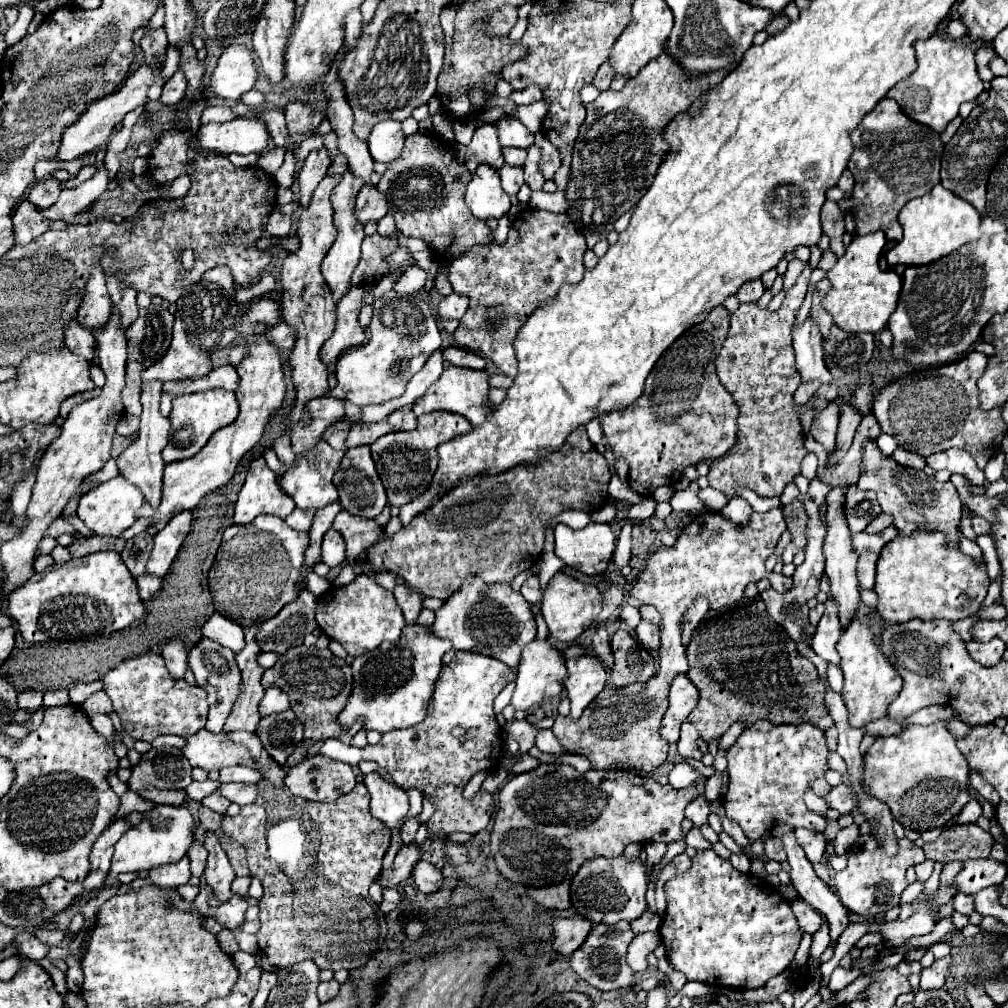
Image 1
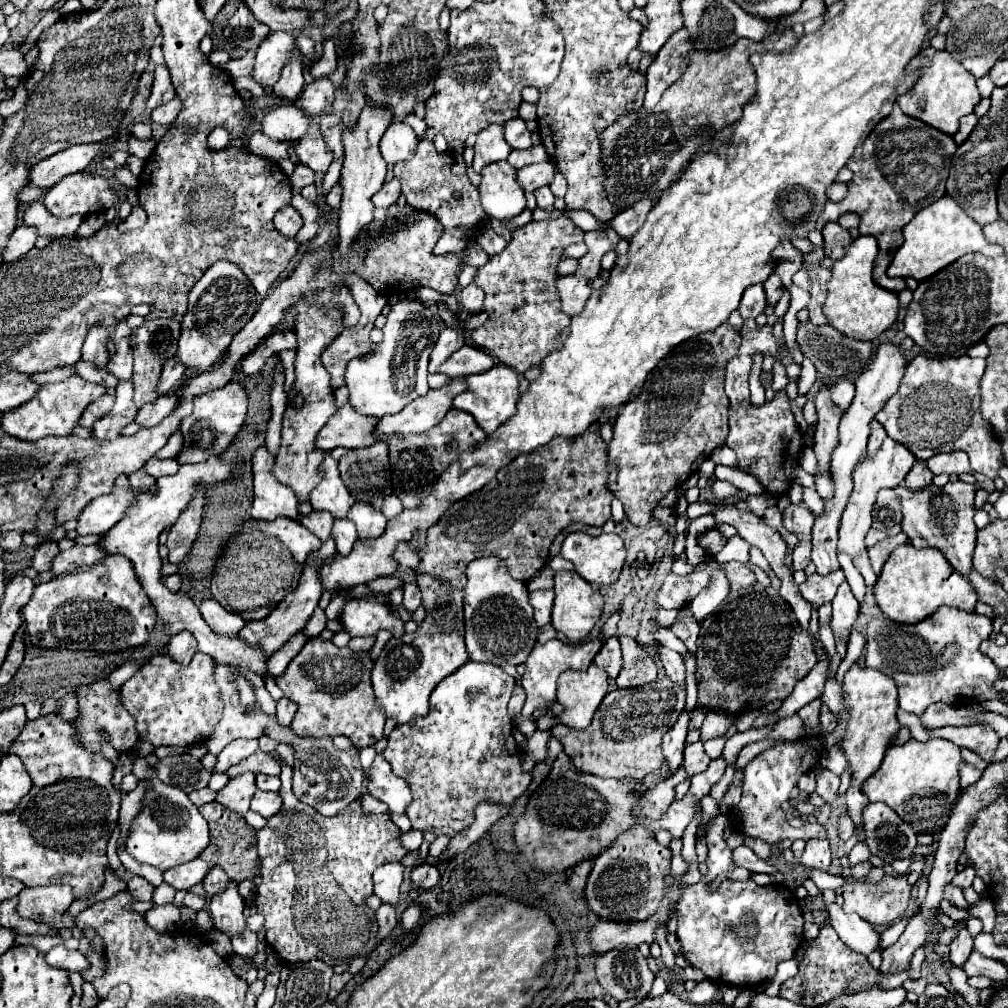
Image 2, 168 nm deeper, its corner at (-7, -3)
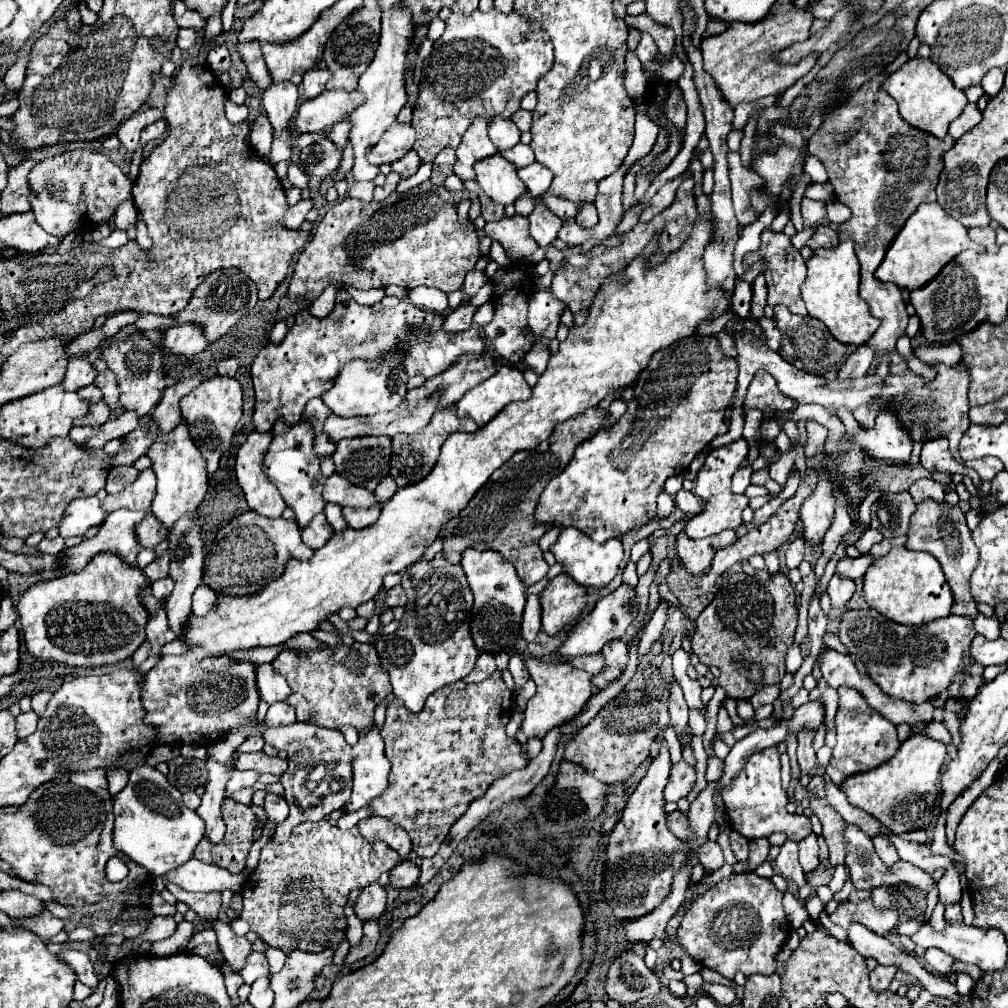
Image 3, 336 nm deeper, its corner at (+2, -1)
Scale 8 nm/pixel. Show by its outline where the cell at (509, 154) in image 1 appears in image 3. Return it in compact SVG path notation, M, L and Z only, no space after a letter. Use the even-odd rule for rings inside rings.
M523 143L515 145L513 149L501 151L501 155L503 155L507 161L511 161L513 165L517 165L517 167L527 167L527 165L531 165L531 163L535 161L533 149L531 149L529 145L523 145Z

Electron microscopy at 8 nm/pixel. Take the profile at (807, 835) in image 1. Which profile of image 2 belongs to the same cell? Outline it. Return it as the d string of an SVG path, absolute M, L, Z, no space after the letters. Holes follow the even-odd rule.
M810 839L806 843L806 851L800 857L802 865L814 867L814 869L822 869L826 871L830 867L830 843L828 839Z

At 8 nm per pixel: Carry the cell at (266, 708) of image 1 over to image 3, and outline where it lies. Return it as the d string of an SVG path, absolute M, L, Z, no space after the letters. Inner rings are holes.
M275 703L269 707L267 711L267 717L265 717L267 725L269 727L279 727L279 725L293 725L297 723L297 717L295 717L295 709L287 703Z

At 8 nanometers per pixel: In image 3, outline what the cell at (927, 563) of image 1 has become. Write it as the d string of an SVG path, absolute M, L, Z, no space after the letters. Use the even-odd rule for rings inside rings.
M893 547L885 557L871 563L865 573L863 595L869 607L903 625L923 625L947 617L953 603L951 589L943 577L939 561L929 553L911 551L907 547Z

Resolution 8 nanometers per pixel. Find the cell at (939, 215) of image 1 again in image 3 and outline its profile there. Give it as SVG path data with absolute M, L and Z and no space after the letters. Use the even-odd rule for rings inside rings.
M939 203L921 205L917 213L913 213L907 219L907 225L899 231L899 237L893 241L891 249L887 251L883 265L879 265L879 269L875 271L875 277L879 281L891 281L899 289L915 291L927 285L953 257L957 257L959 251L975 249L975 247L977 245L969 239L967 229L951 215L947 215L939 207Z

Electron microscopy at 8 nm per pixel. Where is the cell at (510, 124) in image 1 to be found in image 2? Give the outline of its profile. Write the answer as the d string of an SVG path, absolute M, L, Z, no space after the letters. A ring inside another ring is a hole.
M516 117L504 125L504 139L512 149L528 149L532 147L532 135L526 129L524 119Z

